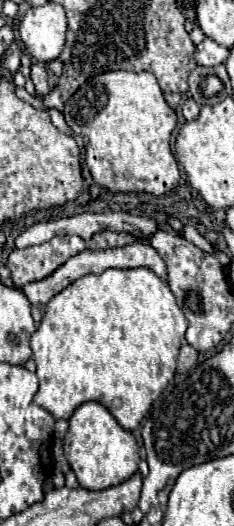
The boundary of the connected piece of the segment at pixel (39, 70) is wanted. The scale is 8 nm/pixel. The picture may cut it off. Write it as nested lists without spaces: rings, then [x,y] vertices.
[[[32,62],[30,70],[32,70],[32,72],[30,72],[30,80],[34,82],[38,96],[50,94],[52,88],[54,88],[54,78],[52,78],[52,74],[48,72],[48,68],[46,68],[44,64],[40,64],[40,62]]]

